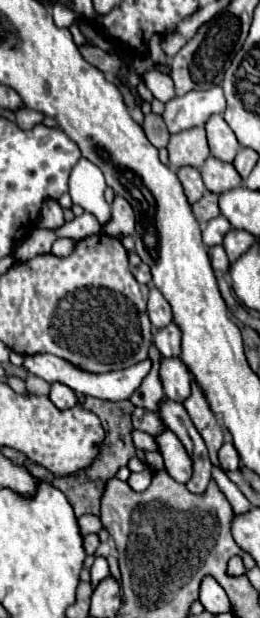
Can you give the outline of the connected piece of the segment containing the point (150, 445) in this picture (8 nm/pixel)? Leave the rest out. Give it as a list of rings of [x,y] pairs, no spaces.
[[[133,431],[133,441],[135,441],[135,447],[141,449],[141,451],[159,451],[155,437],[151,437],[143,431]]]

